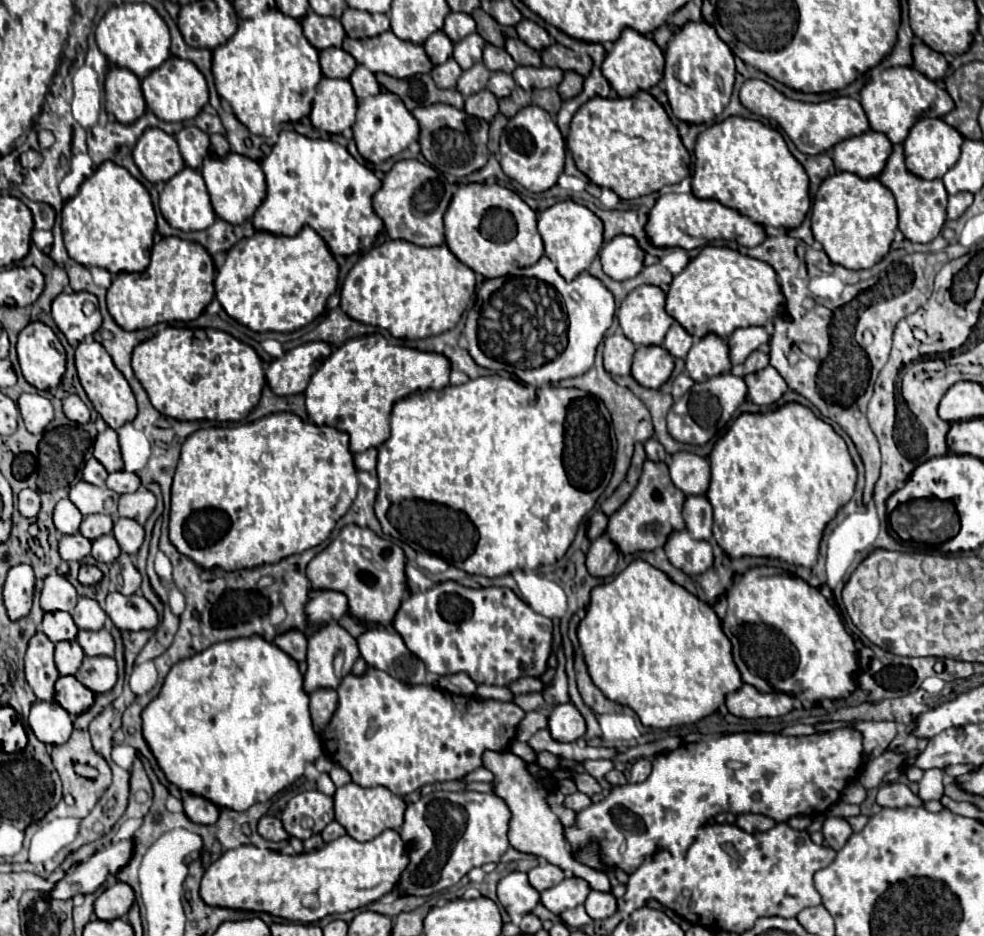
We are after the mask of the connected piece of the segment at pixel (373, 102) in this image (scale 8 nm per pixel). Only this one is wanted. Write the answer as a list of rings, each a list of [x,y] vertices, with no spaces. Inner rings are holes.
[[[382,90],[380,94],[358,102],[358,116],[352,126],[352,132],[362,158],[370,164],[382,164],[388,158],[406,150],[414,140],[418,140],[418,122],[396,94]]]

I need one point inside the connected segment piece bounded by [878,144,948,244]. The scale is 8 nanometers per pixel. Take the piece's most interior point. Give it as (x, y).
(921, 205)

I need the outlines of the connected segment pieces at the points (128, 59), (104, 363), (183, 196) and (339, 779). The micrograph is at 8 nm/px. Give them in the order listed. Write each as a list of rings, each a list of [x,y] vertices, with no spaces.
[[[150,4],[112,6],[96,26],[96,42],[100,52],[116,66],[132,70],[138,78],[148,76],[164,60],[170,58],[170,32],[166,22]]]
[[[82,342],[76,348],[76,370],[78,370],[78,378],[86,390],[88,400],[92,402],[94,410],[104,418],[104,422],[118,430],[120,426],[124,426],[126,422],[132,422],[136,418],[136,398],[130,390],[130,384],[126,382],[124,374],[120,374],[120,370],[114,366],[110,354],[104,350],[104,346],[100,346],[98,342]]]
[[[184,168],[164,184],[160,212],[172,228],[182,232],[206,230],[216,220],[204,178],[198,170]]]
[[[334,764],[334,766],[332,766],[330,778],[332,778],[332,782],[334,782],[336,786],[344,786],[344,784],[350,782],[350,774],[348,774],[340,764]]]

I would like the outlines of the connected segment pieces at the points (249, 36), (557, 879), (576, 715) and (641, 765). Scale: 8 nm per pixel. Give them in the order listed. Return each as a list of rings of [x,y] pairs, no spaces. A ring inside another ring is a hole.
[[[268,10],[260,18],[242,20],[236,34],[224,46],[218,46],[212,52],[212,74],[220,98],[232,106],[236,118],[240,118],[240,122],[244,122],[252,134],[260,136],[270,136],[272,128],[282,122],[296,122],[308,116],[316,84],[322,78],[318,50],[304,38],[300,22],[280,14],[280,10]]]
[[[542,862],[542,864],[538,864],[536,868],[532,868],[528,872],[528,880],[538,892],[544,892],[544,890],[560,884],[564,880],[564,872],[554,864]]]
[[[572,702],[558,704],[548,716],[548,730],[558,742],[574,742],[586,734],[586,722]]]
[[[638,758],[630,770],[630,782],[644,782],[652,772],[650,758]]]

